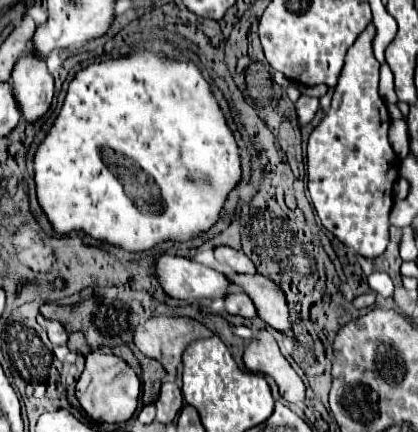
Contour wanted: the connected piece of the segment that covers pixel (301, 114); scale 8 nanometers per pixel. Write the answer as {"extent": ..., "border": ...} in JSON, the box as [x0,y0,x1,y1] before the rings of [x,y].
{"extent":[294,95,320,127],"border":[[[300,95],[300,99],[294,103],[296,107],[296,121],[298,121],[298,127],[306,127],[312,123],[318,107],[320,107],[320,101],[316,97],[306,97],[306,95]]]}

